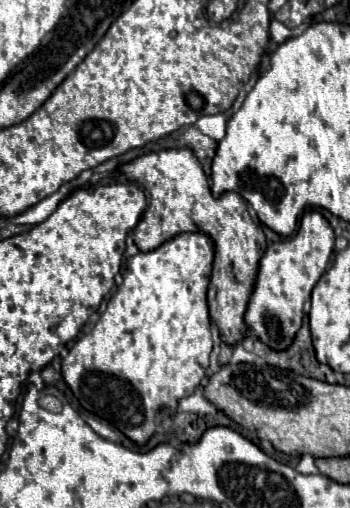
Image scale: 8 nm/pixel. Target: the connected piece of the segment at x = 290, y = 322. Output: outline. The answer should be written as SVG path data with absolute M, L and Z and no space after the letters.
M306 212L292 240L274 242L260 260L254 292L246 308L246 324L272 350L284 350L292 344L294 334L302 326L304 302L310 298L314 284L320 280L334 250L334 230L320 212Z

